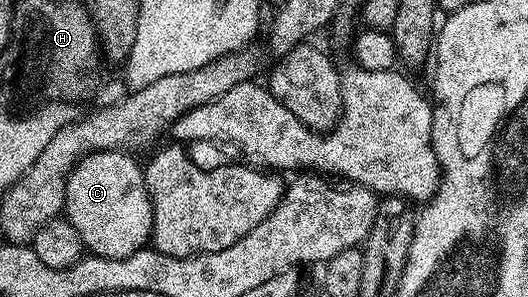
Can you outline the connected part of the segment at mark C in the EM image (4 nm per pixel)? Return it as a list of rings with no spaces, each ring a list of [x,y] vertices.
[[[99,150],[86,155],[70,172],[64,209],[68,223],[78,232],[89,255],[97,254],[103,258],[125,258],[134,256],[134,252],[145,249],[152,237],[152,201],[148,195],[148,185],[144,179],[141,163],[131,158],[124,150]]]

